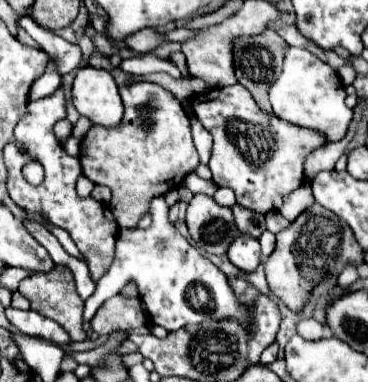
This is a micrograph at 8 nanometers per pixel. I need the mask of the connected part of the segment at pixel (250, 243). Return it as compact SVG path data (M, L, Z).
M240 234L228 248L228 260L244 272L254 272L260 264L260 244L248 234Z

